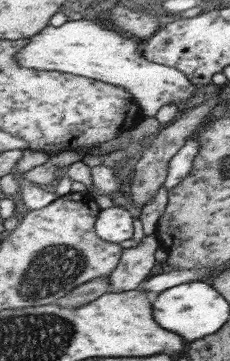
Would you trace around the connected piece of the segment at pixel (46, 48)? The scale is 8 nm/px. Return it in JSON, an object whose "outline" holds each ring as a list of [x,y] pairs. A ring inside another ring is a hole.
{"outline":[[[78,19],[66,21],[59,27],[48,25],[31,38],[17,59],[24,67],[92,78],[130,91],[147,117],[155,117],[162,106],[184,103],[196,94],[196,86],[184,71],[164,63],[152,62],[143,54],[139,40],[124,38],[118,30],[101,20]]]}

